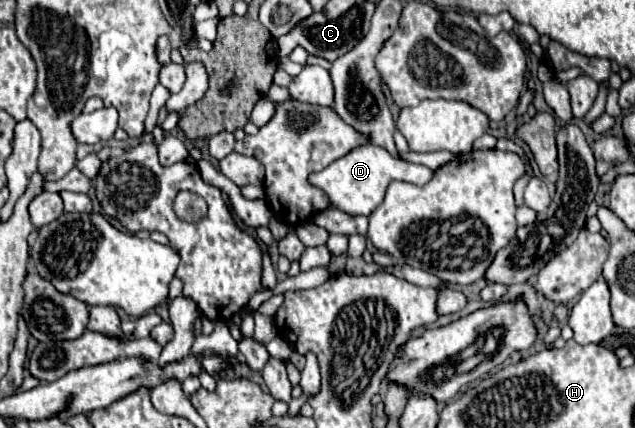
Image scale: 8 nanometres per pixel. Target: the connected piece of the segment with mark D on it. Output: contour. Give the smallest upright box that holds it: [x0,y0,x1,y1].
[309,145,433,215]

